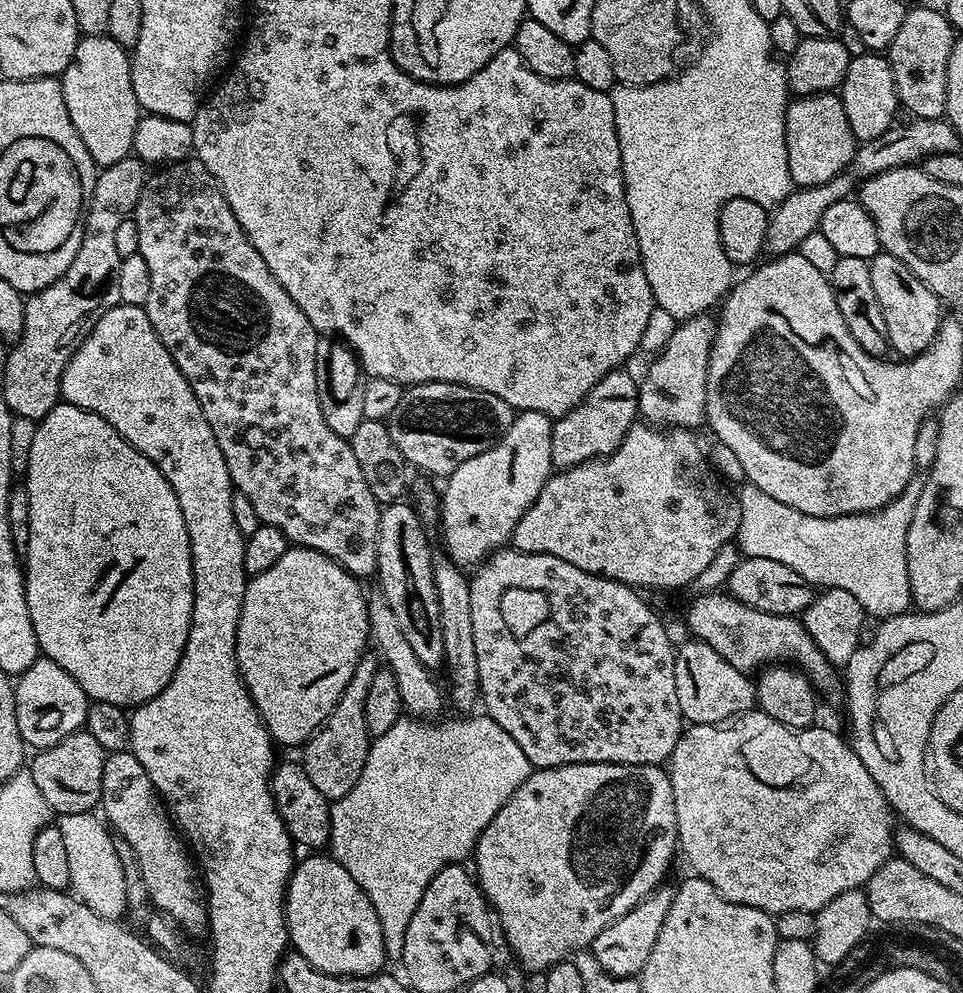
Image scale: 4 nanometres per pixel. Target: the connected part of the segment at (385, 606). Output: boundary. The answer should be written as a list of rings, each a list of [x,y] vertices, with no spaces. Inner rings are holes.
[[[381,595],[369,597],[368,600],[368,626],[369,637],[376,644],[379,657],[391,670],[398,681],[400,702],[403,709],[414,718],[431,719],[436,715],[442,706],[442,696],[437,684],[432,680],[431,671],[414,654],[414,650],[407,642],[406,636],[402,633],[402,628],[398,626],[398,620],[394,617],[394,612],[390,610],[389,604],[385,602]]]

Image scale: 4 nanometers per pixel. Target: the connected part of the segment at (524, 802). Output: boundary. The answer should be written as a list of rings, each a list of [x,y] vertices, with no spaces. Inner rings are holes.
[[[571,764],[557,768],[538,768],[529,774],[526,782],[514,790],[514,794],[494,814],[494,818],[482,830],[476,839],[474,849],[474,879],[488,901],[498,928],[504,931],[504,940],[510,951],[516,955],[516,960],[524,968],[536,972],[547,970],[553,964],[559,964],[564,956],[575,953],[606,930],[618,918],[622,918],[630,910],[634,910],[644,900],[647,900],[657,888],[665,883],[664,875],[672,864],[672,859],[678,856],[678,841],[676,838],[676,811],[674,810],[674,790],[670,786],[667,771],[658,764]]]

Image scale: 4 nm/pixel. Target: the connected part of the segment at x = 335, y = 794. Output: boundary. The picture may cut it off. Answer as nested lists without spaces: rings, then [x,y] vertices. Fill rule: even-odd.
[[[365,654],[360,657],[360,661],[354,666],[354,674],[346,690],[338,698],[334,710],[324,719],[324,725],[306,741],[302,748],[304,772],[329,802],[335,802],[350,794],[350,786],[358,782],[358,774],[362,774],[362,766],[366,766],[366,754],[370,743],[364,717],[366,690],[370,686],[370,678],[374,678],[378,667],[377,657],[372,656]]]

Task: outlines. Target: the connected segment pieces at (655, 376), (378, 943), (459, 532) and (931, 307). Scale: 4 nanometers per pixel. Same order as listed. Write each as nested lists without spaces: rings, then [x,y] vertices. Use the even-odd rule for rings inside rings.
[[[711,315],[695,316],[677,323],[672,337],[664,344],[660,357],[653,362],[639,381],[639,415],[653,426],[671,426],[696,430],[705,423],[706,374],[710,362],[710,350],[718,327]]]
[[[308,854],[304,861],[297,863],[288,879],[288,889],[284,897],[284,921],[288,923],[288,938],[291,947],[306,958],[320,972],[331,976],[375,976],[386,961],[384,935],[378,914],[366,898],[366,894],[346,874],[339,862],[328,854]]]
[[[541,412],[513,415],[510,430],[497,439],[496,445],[462,462],[443,481],[444,497],[438,500],[438,529],[444,535],[443,551],[461,569],[471,569],[505,547],[522,514],[542,494],[542,486],[546,486],[554,472],[550,454],[553,423],[553,417]]]
[[[885,252],[870,262],[870,278],[886,321],[889,347],[902,358],[918,356],[932,344],[942,319],[942,302],[913,272]]]

